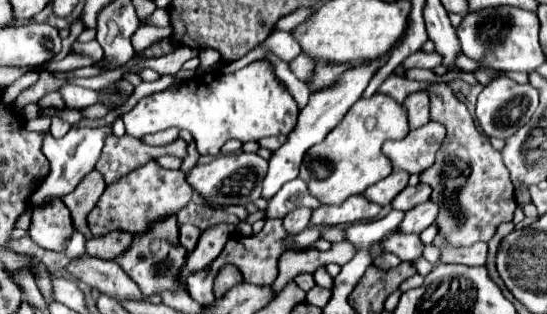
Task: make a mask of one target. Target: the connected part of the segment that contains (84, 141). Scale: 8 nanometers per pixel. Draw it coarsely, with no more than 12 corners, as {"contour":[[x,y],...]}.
{"contour":[[50,118],[28,120],[44,132],[41,151],[51,175],[31,195],[31,207],[61,199],[95,167],[111,125],[70,129],[61,139]]}

